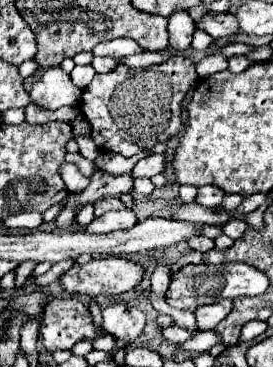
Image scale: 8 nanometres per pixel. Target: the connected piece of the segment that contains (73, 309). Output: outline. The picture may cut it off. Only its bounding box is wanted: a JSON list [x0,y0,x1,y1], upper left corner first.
[39,297,101,351]

